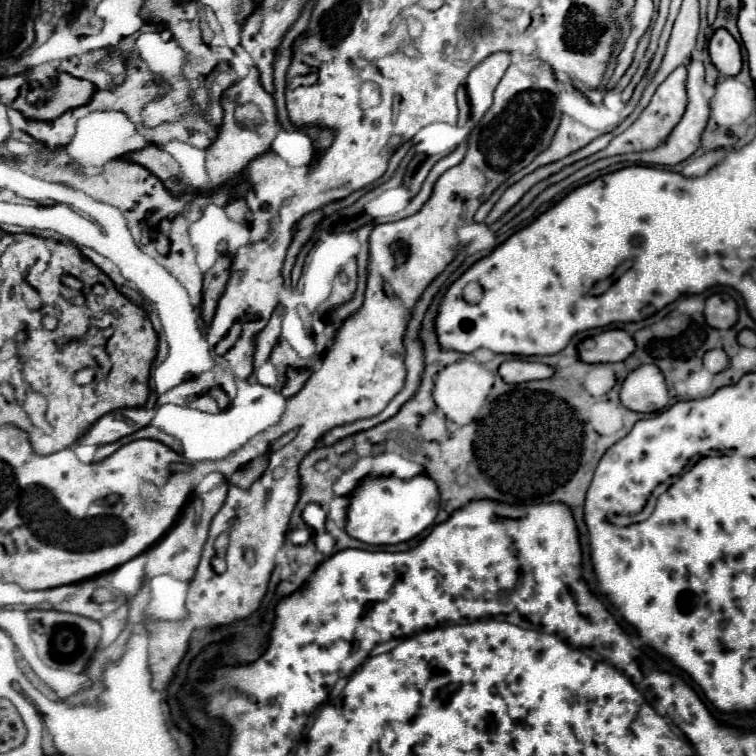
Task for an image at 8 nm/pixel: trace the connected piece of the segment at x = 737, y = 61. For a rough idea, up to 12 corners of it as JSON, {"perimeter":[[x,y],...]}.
{"perimeter":[[725,28],[709,40],[721,74],[741,72],[741,48]]}

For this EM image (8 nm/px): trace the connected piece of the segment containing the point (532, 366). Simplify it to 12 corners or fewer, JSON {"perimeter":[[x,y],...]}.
{"perimeter":[[529,360],[499,366],[505,382],[521,384],[551,378],[553,366]]}

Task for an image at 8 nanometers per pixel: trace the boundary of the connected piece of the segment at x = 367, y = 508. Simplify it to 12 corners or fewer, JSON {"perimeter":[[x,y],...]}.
{"perimeter":[[419,474],[365,478],[347,534],[389,546],[435,520],[437,484]]}

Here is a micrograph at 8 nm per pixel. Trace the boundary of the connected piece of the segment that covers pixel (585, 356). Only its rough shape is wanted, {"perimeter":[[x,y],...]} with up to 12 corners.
{"perimeter":[[625,330],[579,344],[583,362],[621,362],[635,350]]}

